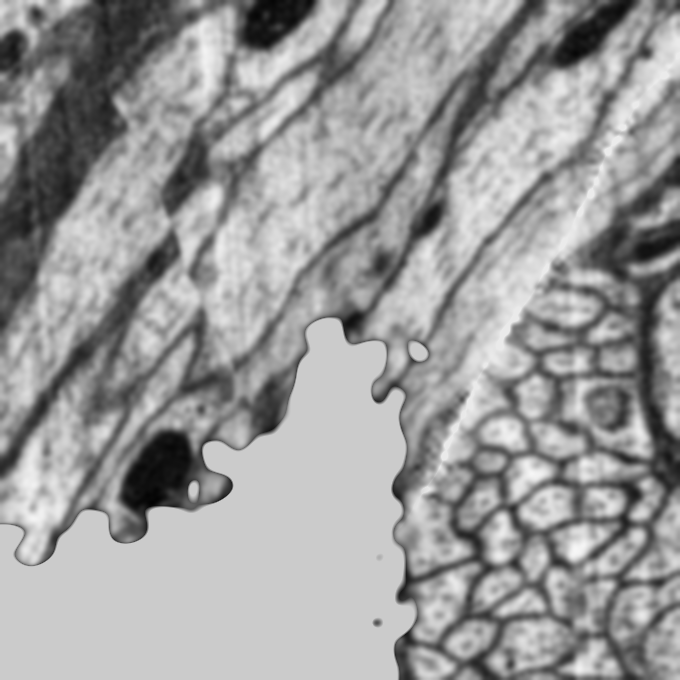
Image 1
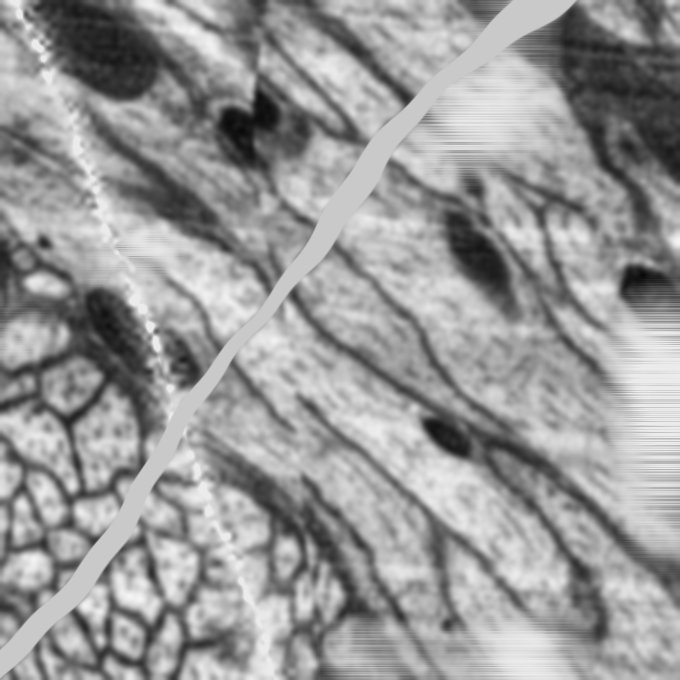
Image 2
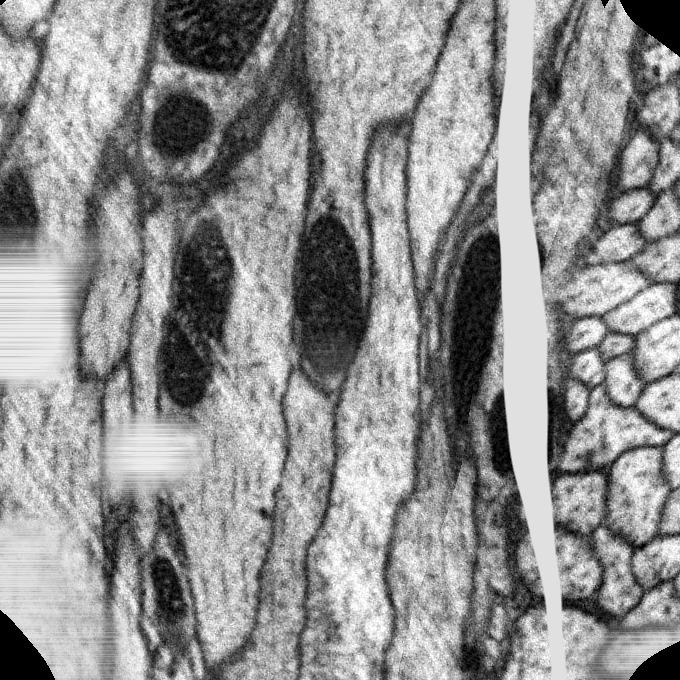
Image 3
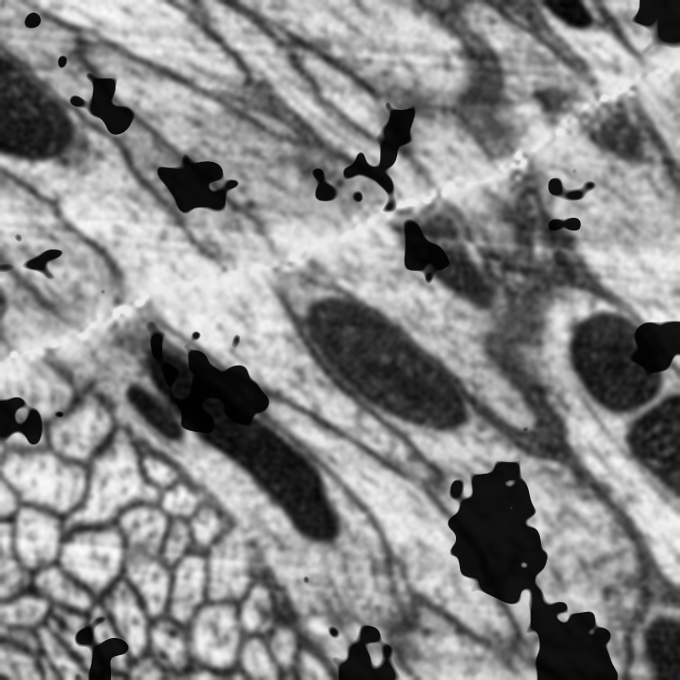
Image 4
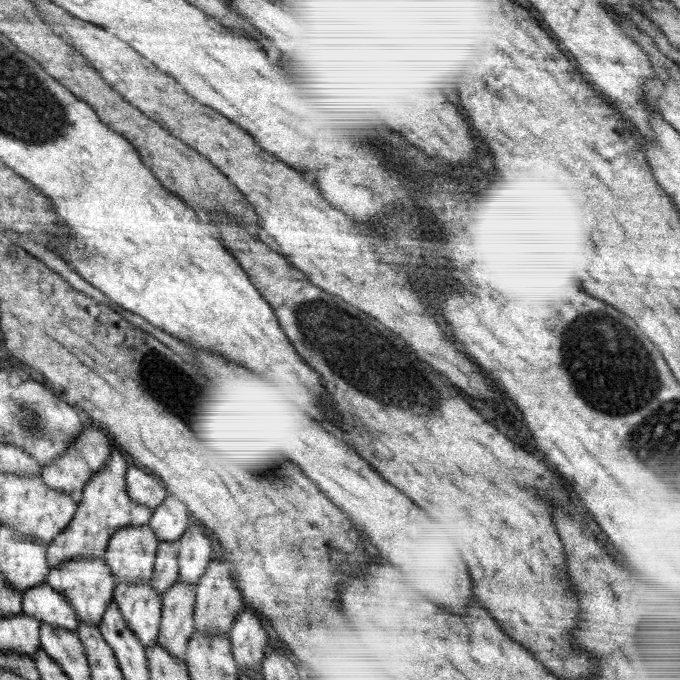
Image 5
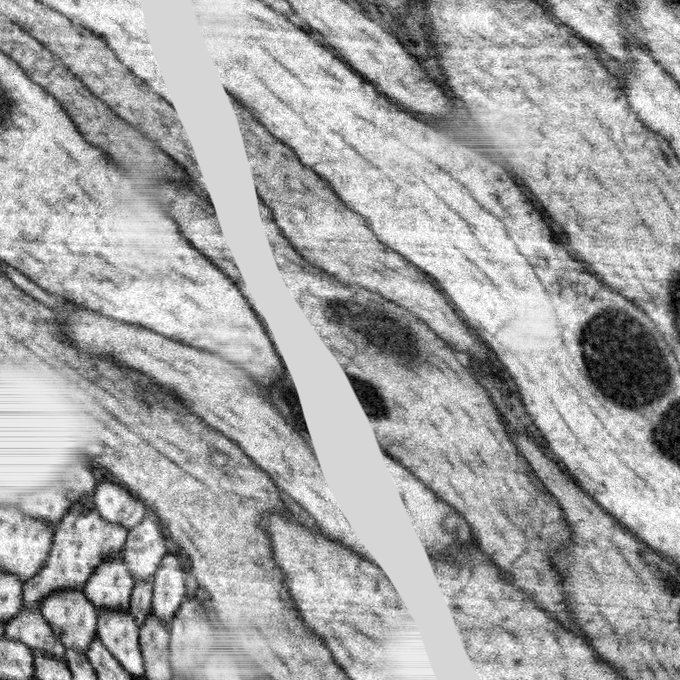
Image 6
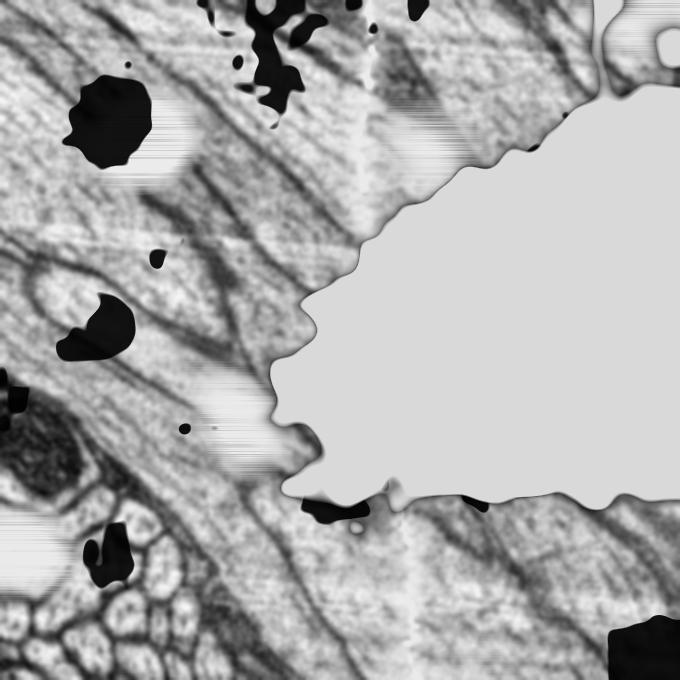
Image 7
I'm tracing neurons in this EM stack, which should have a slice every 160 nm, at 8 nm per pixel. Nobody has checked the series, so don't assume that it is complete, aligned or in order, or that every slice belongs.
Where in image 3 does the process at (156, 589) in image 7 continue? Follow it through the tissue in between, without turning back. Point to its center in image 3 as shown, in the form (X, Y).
(587, 365)

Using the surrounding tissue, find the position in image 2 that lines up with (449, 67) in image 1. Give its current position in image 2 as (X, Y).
(586, 476)

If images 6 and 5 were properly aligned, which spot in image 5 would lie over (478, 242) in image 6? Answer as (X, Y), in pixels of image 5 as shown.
(455, 252)

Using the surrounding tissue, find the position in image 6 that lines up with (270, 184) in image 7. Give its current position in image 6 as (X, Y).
(287, 166)

